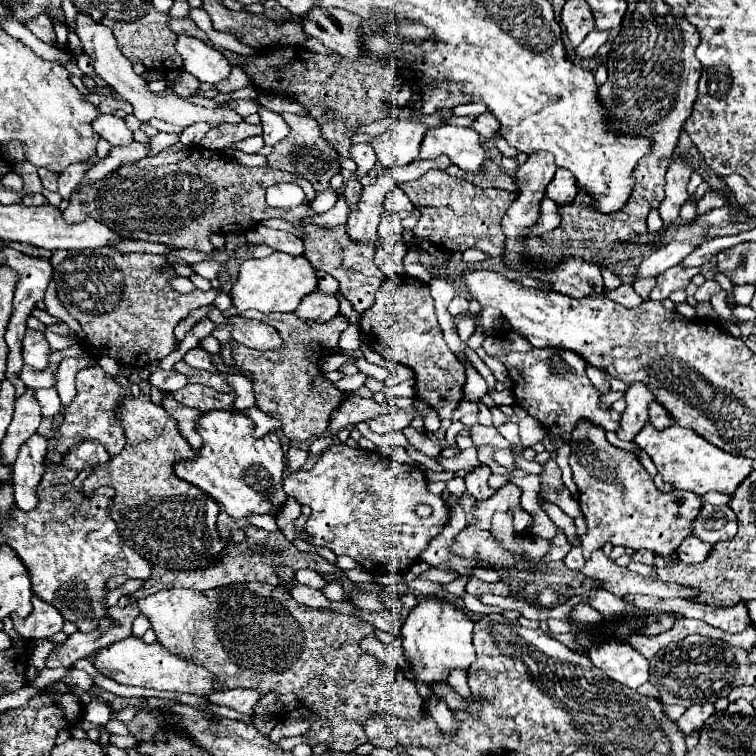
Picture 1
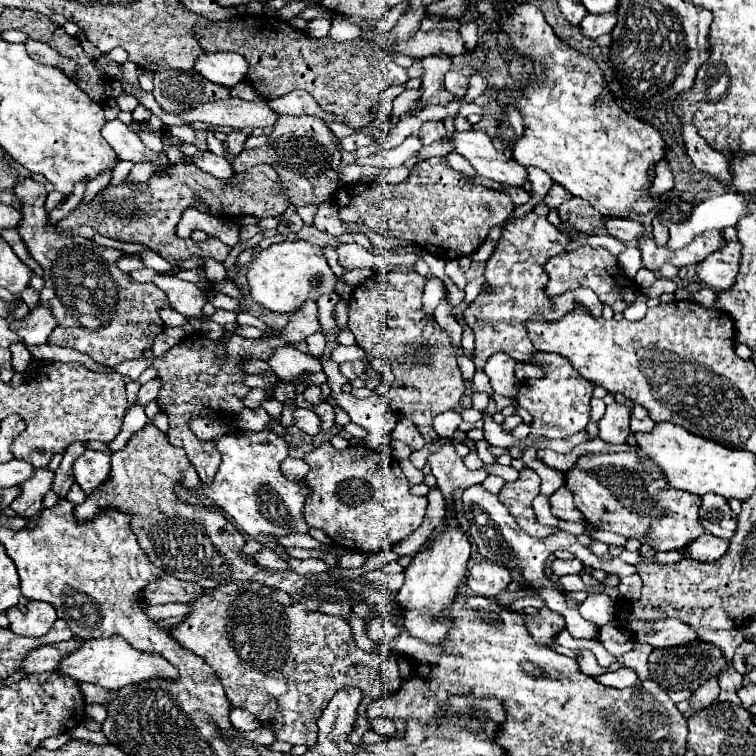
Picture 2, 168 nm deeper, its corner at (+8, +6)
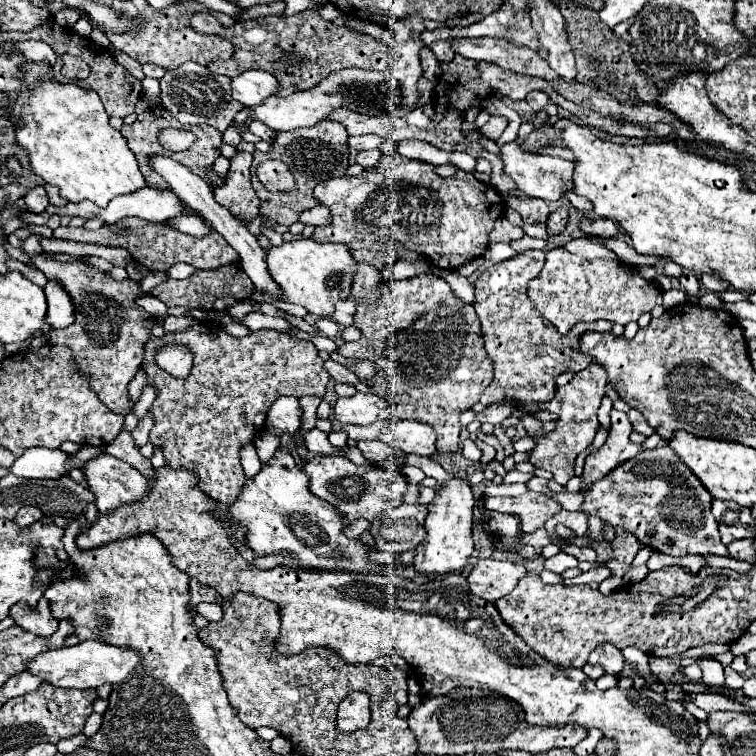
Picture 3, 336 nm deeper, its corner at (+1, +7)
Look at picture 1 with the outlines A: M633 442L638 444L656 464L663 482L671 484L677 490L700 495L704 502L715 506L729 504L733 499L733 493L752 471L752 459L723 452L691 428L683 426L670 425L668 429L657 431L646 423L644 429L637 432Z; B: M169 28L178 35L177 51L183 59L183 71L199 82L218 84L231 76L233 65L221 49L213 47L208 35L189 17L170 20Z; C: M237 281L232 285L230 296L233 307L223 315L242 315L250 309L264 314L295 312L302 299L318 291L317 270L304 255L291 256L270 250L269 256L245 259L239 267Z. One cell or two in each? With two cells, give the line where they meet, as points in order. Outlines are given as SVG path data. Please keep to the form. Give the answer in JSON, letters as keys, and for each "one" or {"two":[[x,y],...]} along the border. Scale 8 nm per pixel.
{"A":{"two":[[701,495],[712,489],[732,495]]},"B":{"two":[[178,35],[184,34],[196,37],[212,47]]},"C":"one"}

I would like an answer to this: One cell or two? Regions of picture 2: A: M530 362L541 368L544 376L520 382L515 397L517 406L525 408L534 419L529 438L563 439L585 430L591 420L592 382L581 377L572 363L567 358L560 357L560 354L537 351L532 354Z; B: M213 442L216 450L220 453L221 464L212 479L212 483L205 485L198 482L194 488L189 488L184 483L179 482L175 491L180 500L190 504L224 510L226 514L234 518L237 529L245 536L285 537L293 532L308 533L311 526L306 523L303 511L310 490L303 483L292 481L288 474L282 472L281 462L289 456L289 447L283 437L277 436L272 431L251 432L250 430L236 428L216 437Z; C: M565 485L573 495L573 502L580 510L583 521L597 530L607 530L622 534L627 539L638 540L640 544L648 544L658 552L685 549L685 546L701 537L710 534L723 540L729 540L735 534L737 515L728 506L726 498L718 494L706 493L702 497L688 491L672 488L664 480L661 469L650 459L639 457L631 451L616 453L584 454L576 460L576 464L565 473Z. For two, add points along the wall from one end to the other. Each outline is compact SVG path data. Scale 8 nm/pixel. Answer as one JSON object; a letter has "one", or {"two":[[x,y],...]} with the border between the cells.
{"A":"one","B":"one","C":{"two":[[701,497],[698,508],[698,523],[705,532]]}}

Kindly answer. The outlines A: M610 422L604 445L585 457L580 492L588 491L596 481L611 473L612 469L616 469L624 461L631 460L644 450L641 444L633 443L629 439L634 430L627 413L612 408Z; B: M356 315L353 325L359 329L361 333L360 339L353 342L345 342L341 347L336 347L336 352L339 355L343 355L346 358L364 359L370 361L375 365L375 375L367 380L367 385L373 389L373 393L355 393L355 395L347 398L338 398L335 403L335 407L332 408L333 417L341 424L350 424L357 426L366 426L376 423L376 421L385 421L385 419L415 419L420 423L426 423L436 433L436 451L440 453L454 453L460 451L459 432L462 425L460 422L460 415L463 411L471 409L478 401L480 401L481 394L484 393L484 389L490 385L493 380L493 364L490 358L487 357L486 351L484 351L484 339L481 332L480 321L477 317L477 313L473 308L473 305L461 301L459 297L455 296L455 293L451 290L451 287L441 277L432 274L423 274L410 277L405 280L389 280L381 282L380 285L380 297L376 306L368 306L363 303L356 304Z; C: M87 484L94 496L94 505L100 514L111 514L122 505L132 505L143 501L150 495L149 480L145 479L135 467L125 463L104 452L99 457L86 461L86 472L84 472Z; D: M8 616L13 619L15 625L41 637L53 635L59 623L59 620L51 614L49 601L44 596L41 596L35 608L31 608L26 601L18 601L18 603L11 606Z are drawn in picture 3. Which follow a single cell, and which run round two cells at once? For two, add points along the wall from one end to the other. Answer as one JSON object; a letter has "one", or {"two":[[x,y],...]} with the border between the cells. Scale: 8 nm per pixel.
{"A":"one","B":{"two":[[373,394],[381,397],[386,402],[390,407],[391,416]]},"C":"one","D":"one"}

